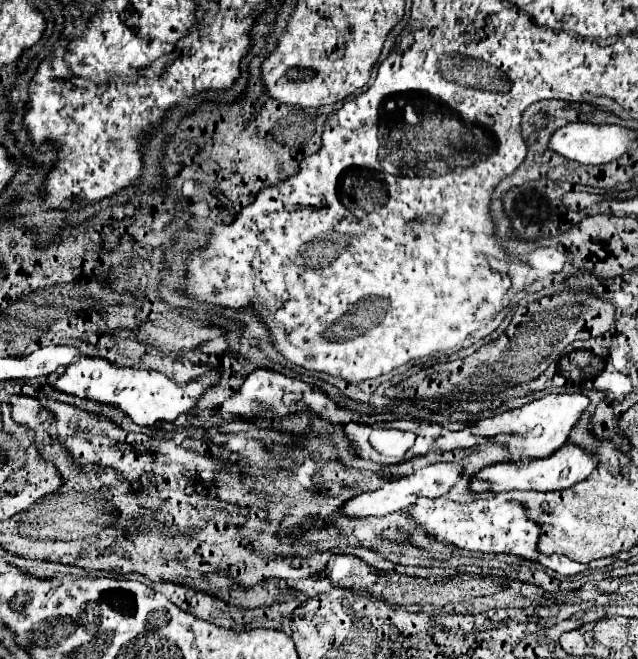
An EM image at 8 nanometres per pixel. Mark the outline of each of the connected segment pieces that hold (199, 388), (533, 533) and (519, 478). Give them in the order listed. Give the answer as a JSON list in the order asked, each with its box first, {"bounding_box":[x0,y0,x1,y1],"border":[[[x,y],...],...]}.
[{"bounding_box":[54,356,220,426],"border":[[[82,356],[74,364],[70,364],[64,372],[54,382],[54,388],[80,396],[80,398],[90,398],[102,404],[114,404],[122,412],[126,412],[136,424],[140,426],[156,426],[160,422],[174,422],[180,414],[196,416],[200,414],[198,400],[202,394],[206,394],[214,386],[214,374],[218,380],[220,370],[218,368],[208,368],[200,378],[194,378],[192,382],[178,384],[172,382],[166,374],[160,374],[156,370],[142,370],[142,368],[126,368],[126,366],[116,366],[114,362],[108,362],[106,358],[100,356]]]},{"bounding_box":[410,494,586,576],"border":[[[492,494],[488,498],[476,498],[466,504],[454,502],[446,496],[420,498],[420,502],[416,502],[414,508],[410,508],[410,514],[412,514],[412,522],[424,526],[428,534],[434,534],[438,540],[444,540],[460,548],[476,550],[482,554],[511,554],[528,560],[536,560],[542,566],[564,576],[578,574],[586,568],[584,564],[578,564],[562,554],[540,554],[538,550],[540,524],[528,518],[528,512],[524,510],[522,502],[510,500],[506,494]]]},{"bounding_box":[472,444,598,492],"border":[[[566,444],[562,450],[552,452],[546,458],[532,458],[532,462],[524,462],[524,466],[512,466],[512,464],[496,464],[490,468],[484,468],[476,480],[472,482],[472,490],[494,490],[494,492],[510,492],[510,490],[562,490],[570,488],[572,484],[588,478],[592,470],[596,470],[598,458],[596,454],[588,452],[586,448],[578,444]]]}]

